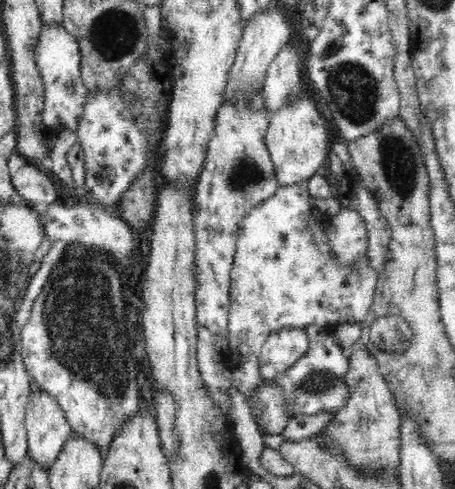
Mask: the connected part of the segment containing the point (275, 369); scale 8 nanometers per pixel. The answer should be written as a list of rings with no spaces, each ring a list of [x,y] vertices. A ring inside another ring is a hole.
[[[280,328],[274,330],[262,345],[259,369],[264,379],[273,379],[278,373],[294,366],[308,352],[310,336],[305,329]]]

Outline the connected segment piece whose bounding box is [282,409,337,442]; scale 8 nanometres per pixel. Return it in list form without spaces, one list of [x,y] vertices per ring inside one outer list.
[[[324,409],[311,415],[295,414],[289,417],[282,433],[288,441],[296,442],[302,440],[302,438],[310,438],[318,432],[326,430],[336,415],[337,413],[334,413],[334,411],[324,411]]]

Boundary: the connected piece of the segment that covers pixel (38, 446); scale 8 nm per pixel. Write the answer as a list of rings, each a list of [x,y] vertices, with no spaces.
[[[37,390],[26,403],[25,427],[29,446],[27,454],[49,470],[73,431],[66,413],[50,393]]]

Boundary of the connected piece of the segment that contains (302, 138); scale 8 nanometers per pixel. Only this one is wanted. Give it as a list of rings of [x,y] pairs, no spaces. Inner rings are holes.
[[[306,96],[292,99],[287,105],[279,108],[271,116],[266,144],[274,165],[279,186],[290,184],[306,184],[307,180],[316,172],[325,170],[328,162],[327,153],[332,136],[326,131],[326,126],[314,102]]]

